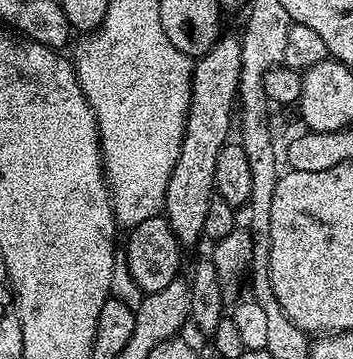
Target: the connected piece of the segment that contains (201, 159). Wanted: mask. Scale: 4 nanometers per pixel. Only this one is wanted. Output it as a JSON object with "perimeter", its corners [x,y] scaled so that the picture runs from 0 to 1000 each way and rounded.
{"perimeter":[[[666,97],[606,109],[586,139],[547,184],[547,226],[535,265],[535,315],[524,331],[518,396],[507,407],[507,440],[496,440],[496,474],[484,474],[484,496],[473,507],[467,577],[462,599],[479,616],[496,663],[518,685],[547,680],[575,649],[575,616],[586,607],[586,574],[601,563],[609,526],[609,448],[620,440],[620,418],[652,387],[649,354],[666,345],[666,292],[674,287],[674,245],[683,201],[683,117]]]}

